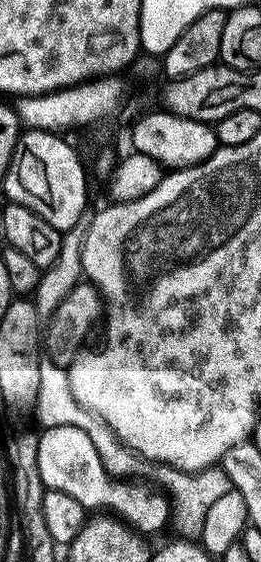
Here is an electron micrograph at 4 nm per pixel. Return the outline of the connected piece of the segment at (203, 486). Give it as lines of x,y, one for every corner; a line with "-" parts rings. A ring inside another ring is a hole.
46,360
42,362
40,368
40,392
34,405
33,413
38,414
39,427
45,428
56,425
71,425
72,428
80,428
88,434
92,443
99,453
100,462
106,473
114,480
148,480
151,478
155,487
164,491
165,497
169,501
169,517
172,519
172,526
179,539
198,540
201,539
204,528
204,516
208,508
232,488
229,476
221,468
211,468
209,470
199,470
197,472
187,472
177,470
175,466
163,466
139,458
132,450
127,450
123,442
118,441
118,437
97,418
95,414
85,410
78,404
70,391
70,375
63,367
55,366
53,362

